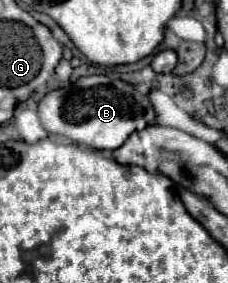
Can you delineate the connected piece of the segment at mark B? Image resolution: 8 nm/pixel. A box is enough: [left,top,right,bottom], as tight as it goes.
[38,75,156,149]

